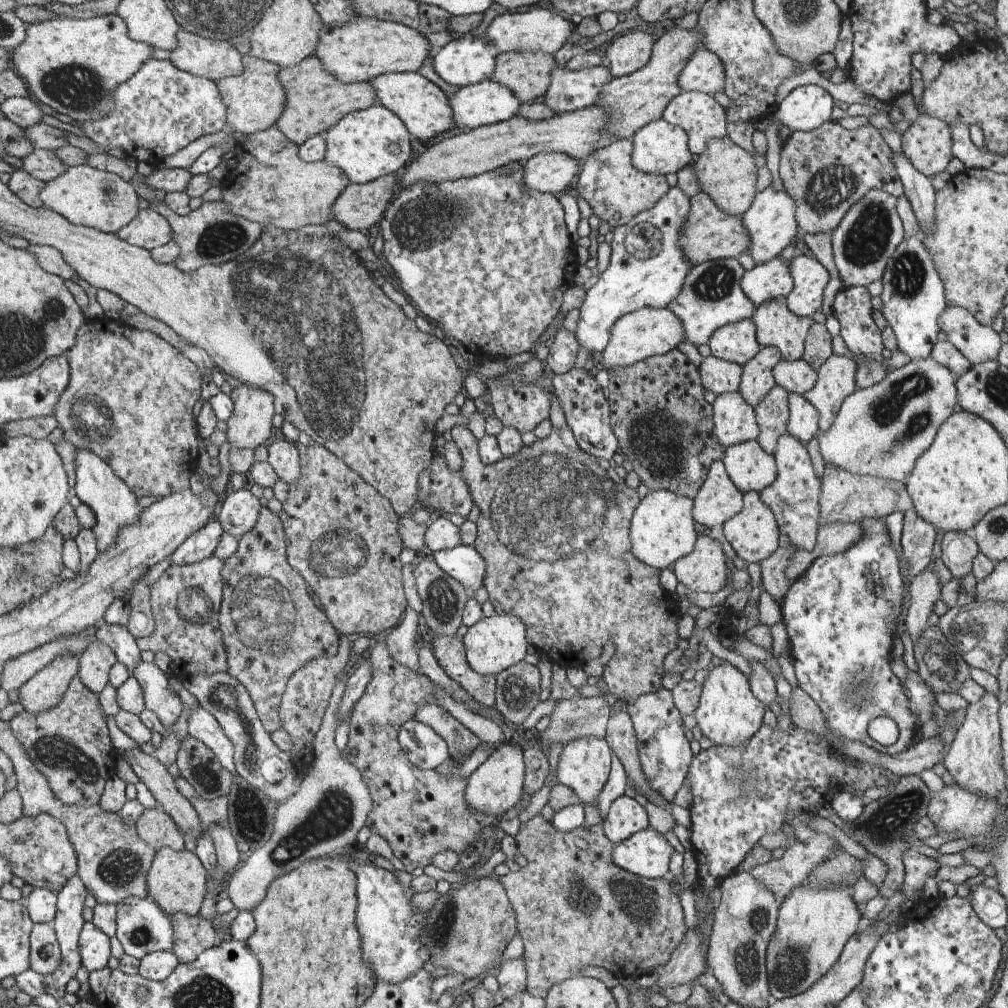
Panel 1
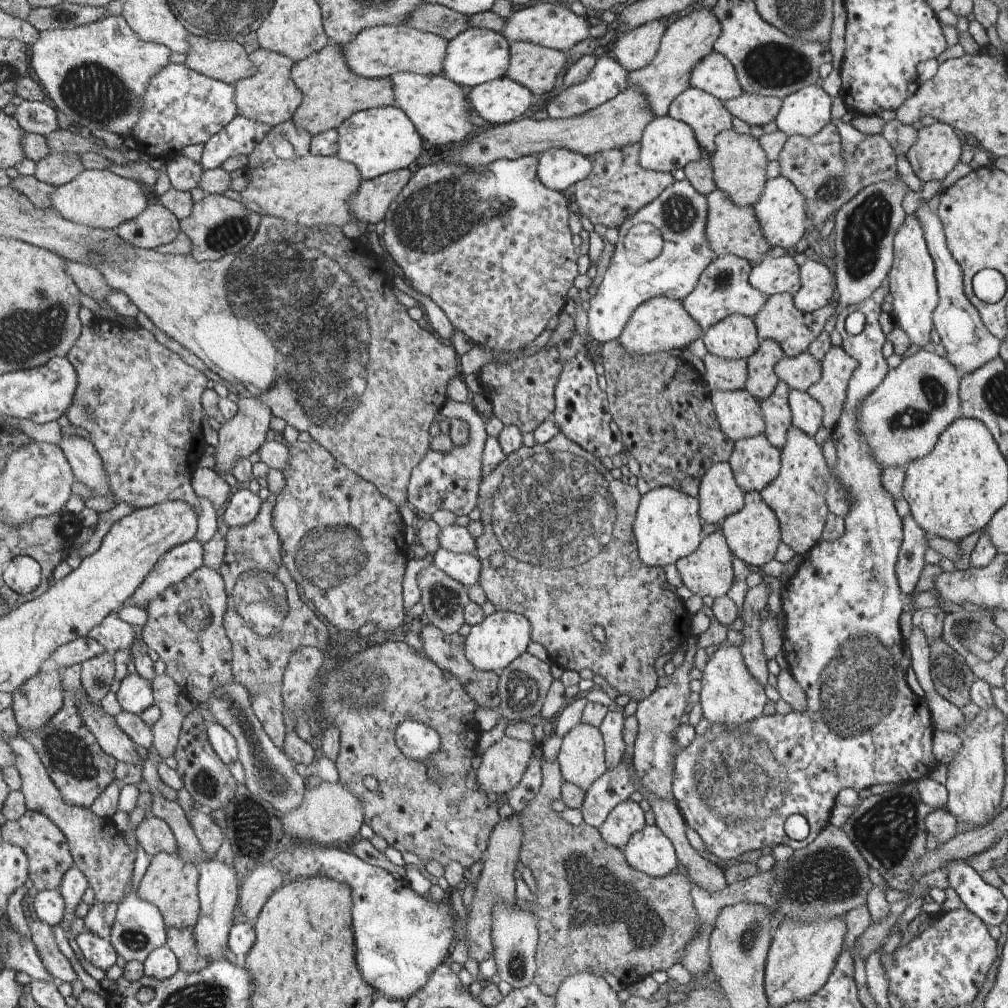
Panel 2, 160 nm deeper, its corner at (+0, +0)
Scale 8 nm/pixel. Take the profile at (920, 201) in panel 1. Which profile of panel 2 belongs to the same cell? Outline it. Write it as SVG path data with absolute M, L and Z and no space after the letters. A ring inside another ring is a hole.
M921 200L915 210L915 218L923 230L927 252L934 265L934 276L937 282L938 304L932 313L932 326L939 335L940 344L945 348L945 359L959 372L969 374L998 357L1001 341L990 334L983 326L977 310L965 299L962 286L961 268L947 251L941 222L929 209L927 202Z

